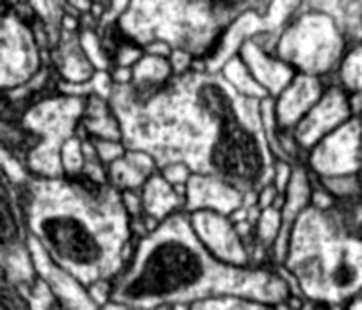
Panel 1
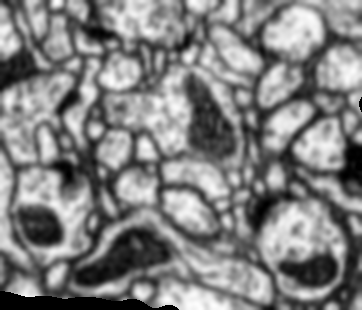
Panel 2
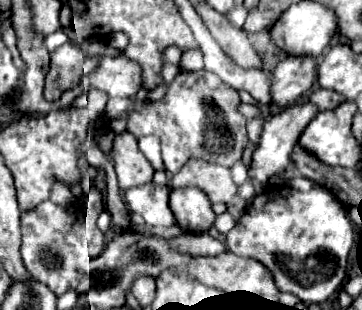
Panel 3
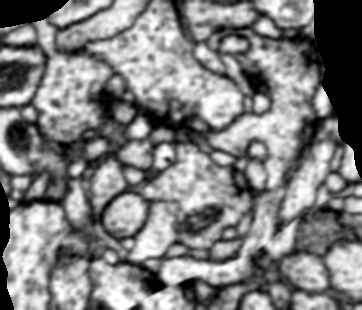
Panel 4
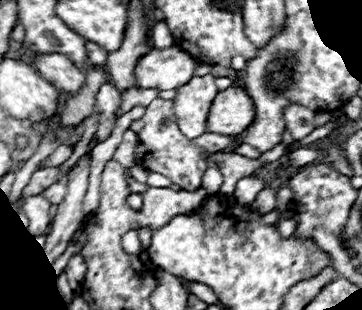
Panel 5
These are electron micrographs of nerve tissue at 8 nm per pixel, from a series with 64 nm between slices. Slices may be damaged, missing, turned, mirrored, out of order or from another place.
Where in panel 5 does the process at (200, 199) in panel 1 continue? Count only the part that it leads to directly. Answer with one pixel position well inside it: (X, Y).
(190, 102)

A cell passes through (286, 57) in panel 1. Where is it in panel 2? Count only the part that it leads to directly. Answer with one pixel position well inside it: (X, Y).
(298, 32)

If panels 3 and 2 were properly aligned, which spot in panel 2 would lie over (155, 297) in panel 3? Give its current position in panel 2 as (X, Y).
(151, 291)

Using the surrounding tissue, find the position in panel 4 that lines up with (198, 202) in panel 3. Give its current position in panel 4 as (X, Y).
(126, 222)

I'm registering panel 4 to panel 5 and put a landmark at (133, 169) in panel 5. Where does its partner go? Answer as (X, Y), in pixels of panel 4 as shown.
(247, 180)

